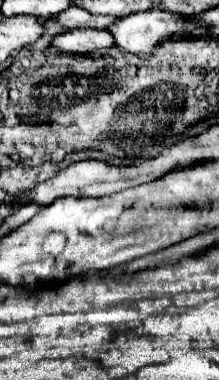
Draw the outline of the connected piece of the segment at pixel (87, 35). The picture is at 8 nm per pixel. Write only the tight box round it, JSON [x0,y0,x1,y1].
[53,28,115,54]

